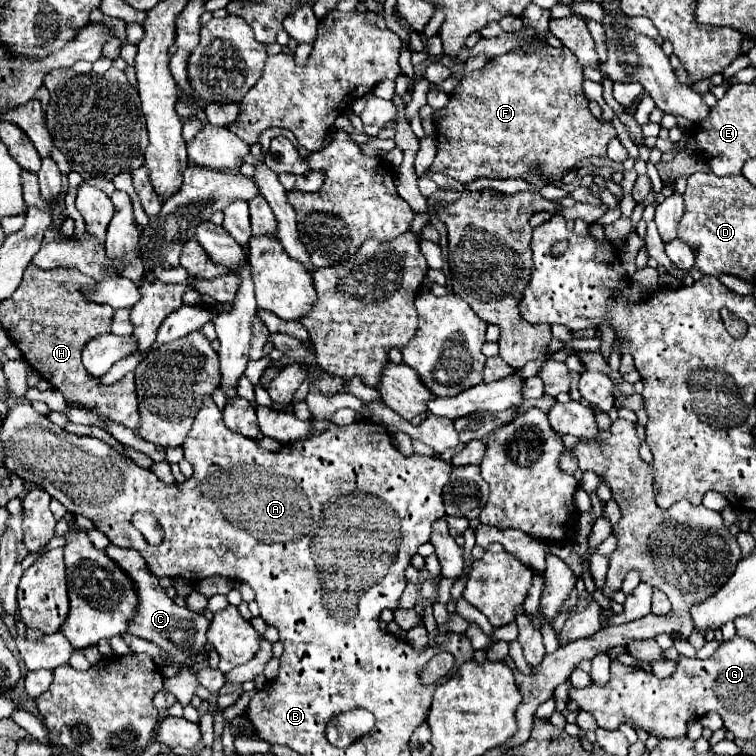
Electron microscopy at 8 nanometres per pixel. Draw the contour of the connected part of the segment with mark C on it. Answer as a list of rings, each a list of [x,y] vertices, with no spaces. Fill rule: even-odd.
[[[109,544],[105,548],[105,554],[127,574],[131,576],[131,580],[135,582],[135,590],[139,594],[139,610],[135,610],[135,618],[131,618],[131,626],[127,626],[127,632],[137,636],[137,638],[143,638],[143,640],[149,640],[157,646],[161,646],[169,658],[181,666],[189,666],[197,660],[197,636],[199,632],[207,632],[209,628],[209,620],[203,616],[203,614],[197,614],[189,608],[181,608],[177,606],[167,594],[165,590],[157,584],[157,578],[147,570],[147,564],[143,562],[141,554],[133,548],[119,548],[119,546],[113,546]]]

